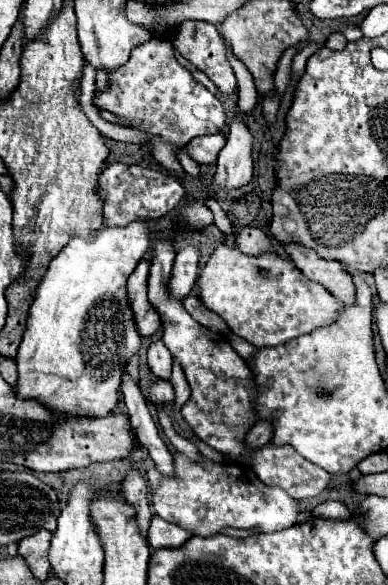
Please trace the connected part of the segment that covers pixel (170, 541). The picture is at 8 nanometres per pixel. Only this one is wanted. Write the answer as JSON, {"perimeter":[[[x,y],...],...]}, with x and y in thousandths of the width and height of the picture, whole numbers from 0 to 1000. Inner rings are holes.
{"perimeter":[[[392,879],[387,903],[381,903],[381,930],[387,930],[387,937],[397,937],[397,940],[464,937],[490,920],[495,920],[495,913],[485,913],[469,903],[454,903],[438,892],[412,889],[412,882]]]}

